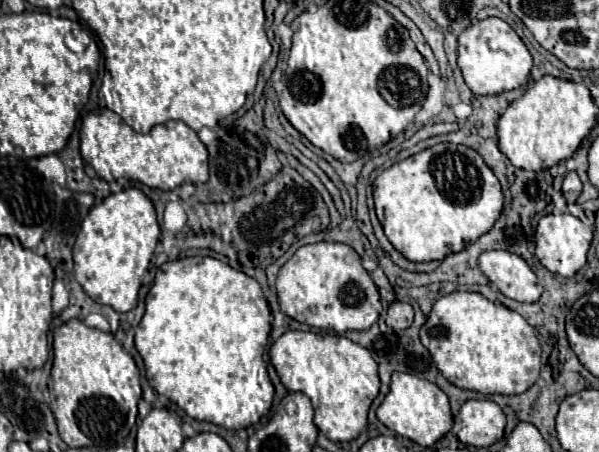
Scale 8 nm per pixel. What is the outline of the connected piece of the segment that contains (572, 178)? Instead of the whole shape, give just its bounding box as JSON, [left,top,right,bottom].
[563,173,581,203]

